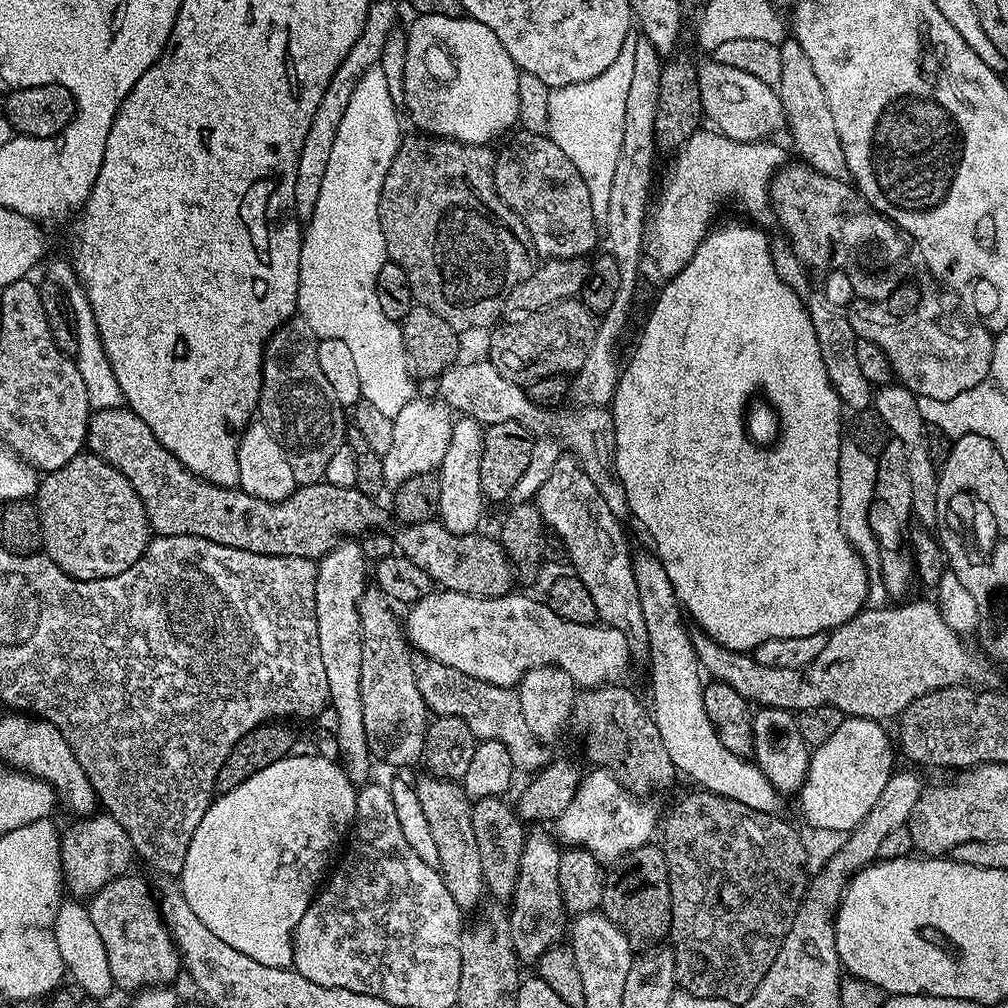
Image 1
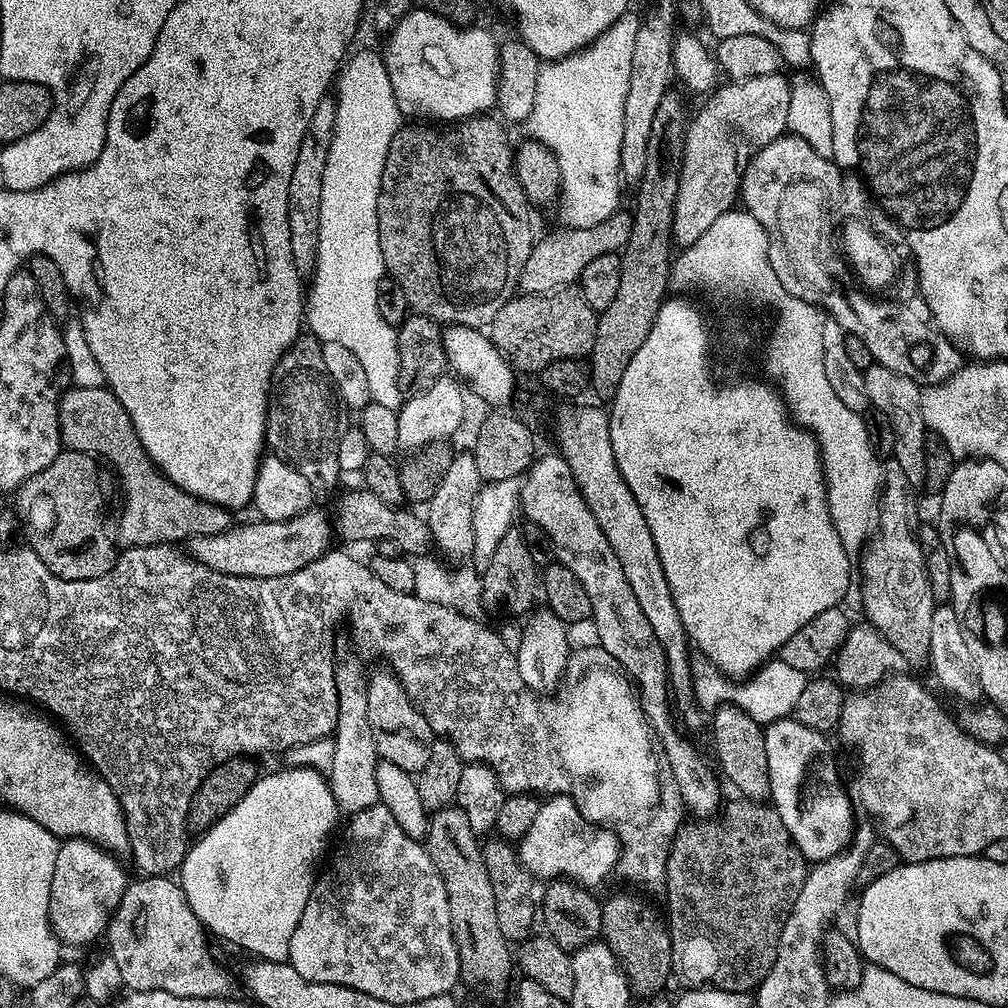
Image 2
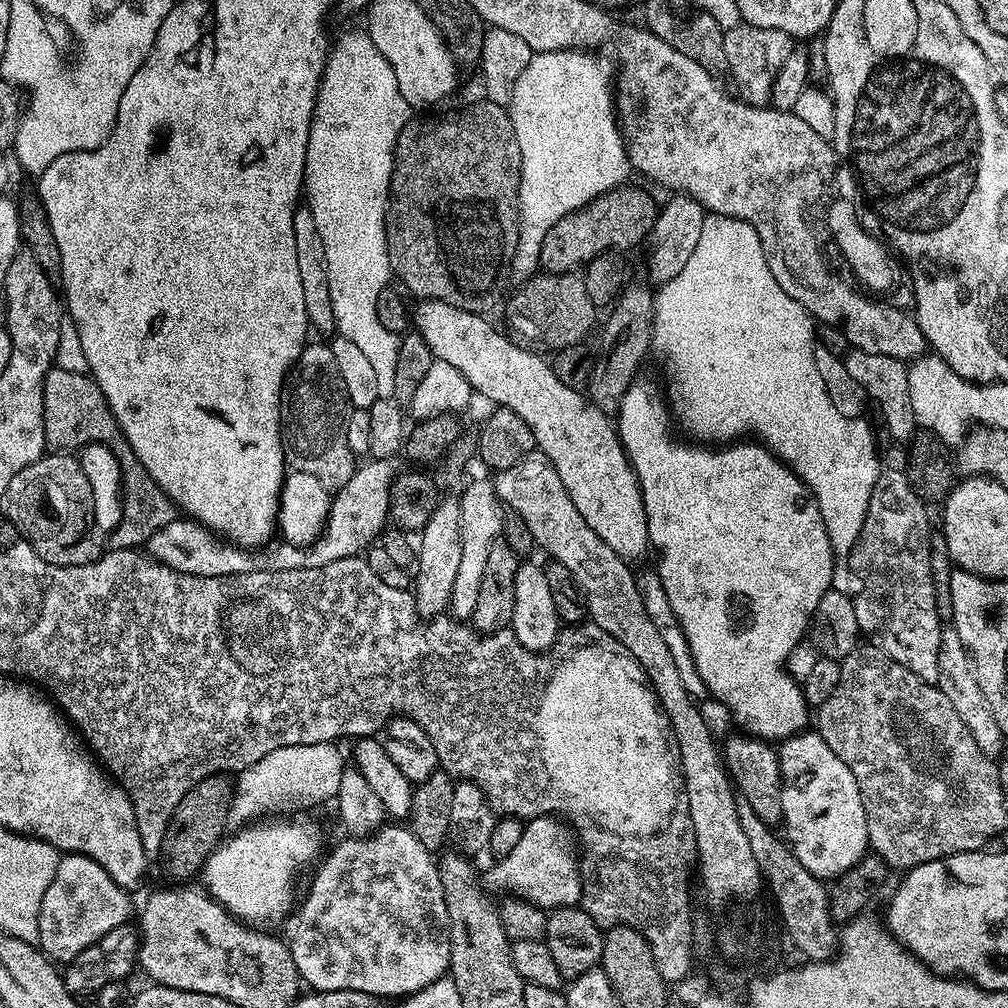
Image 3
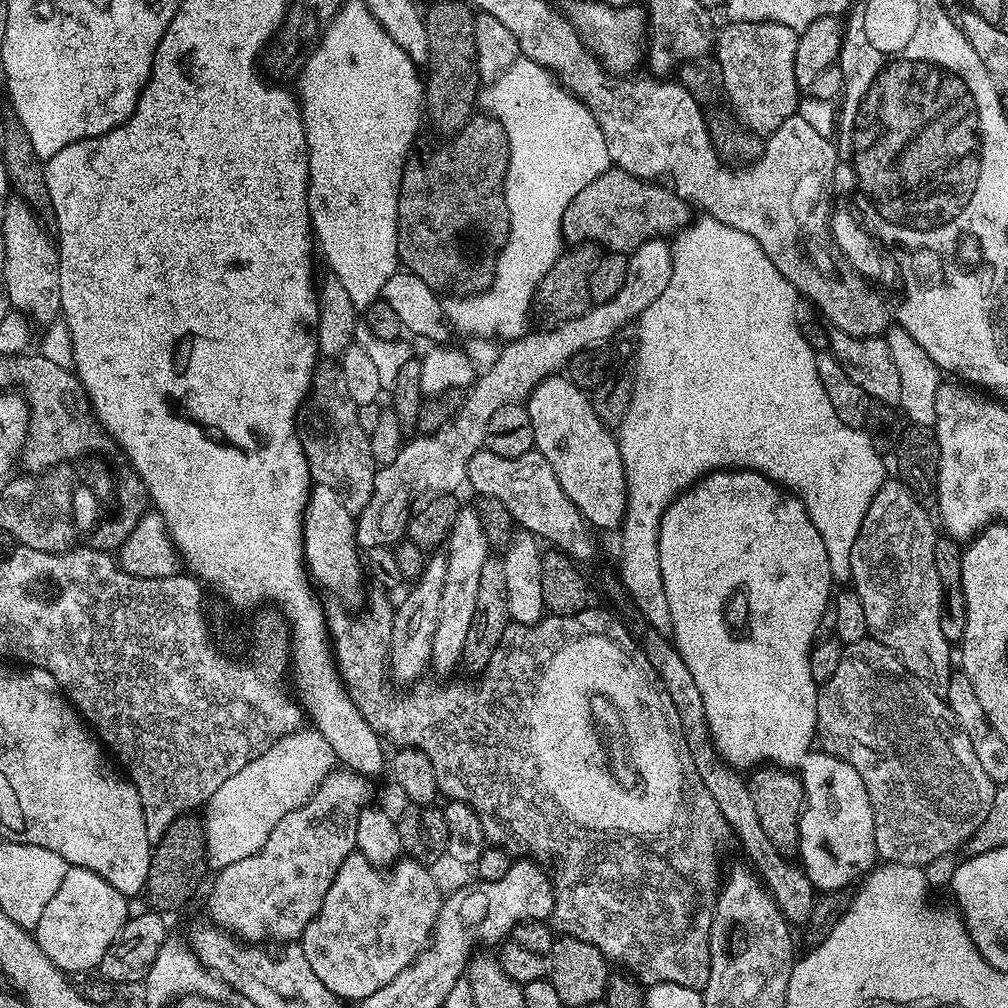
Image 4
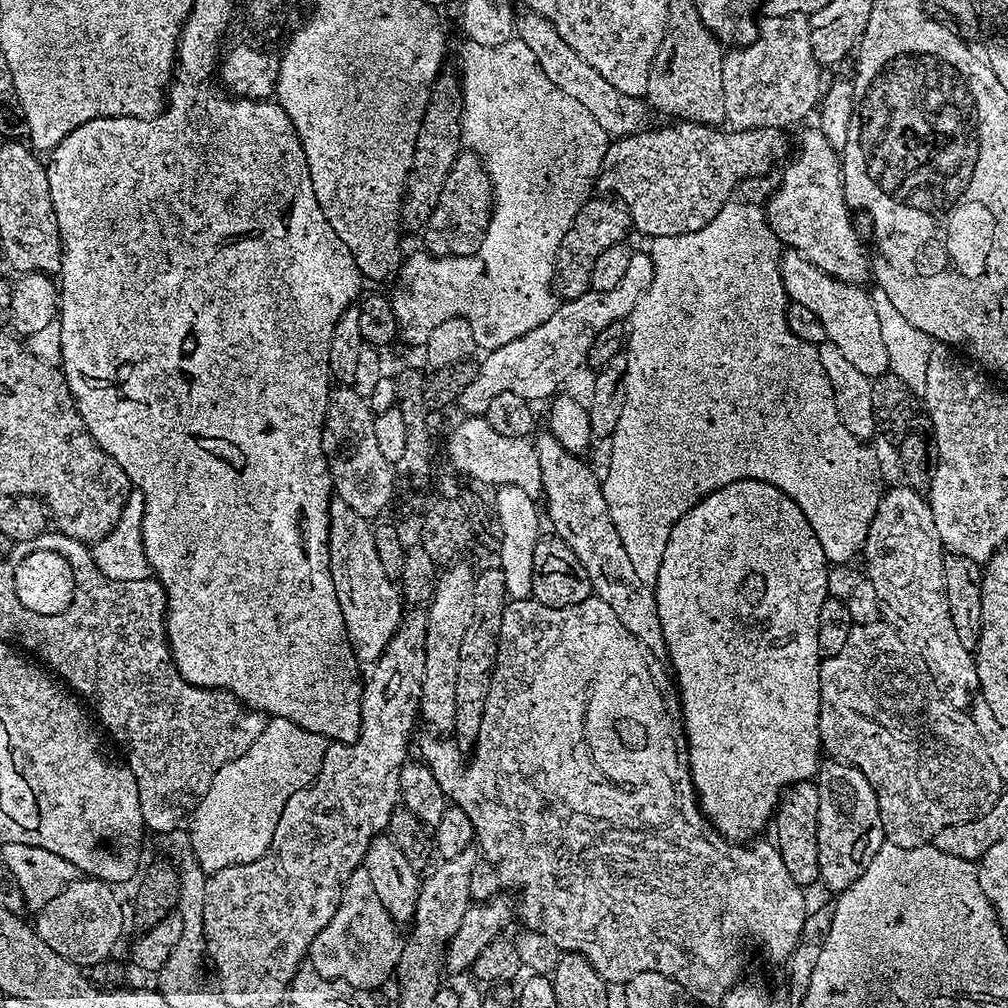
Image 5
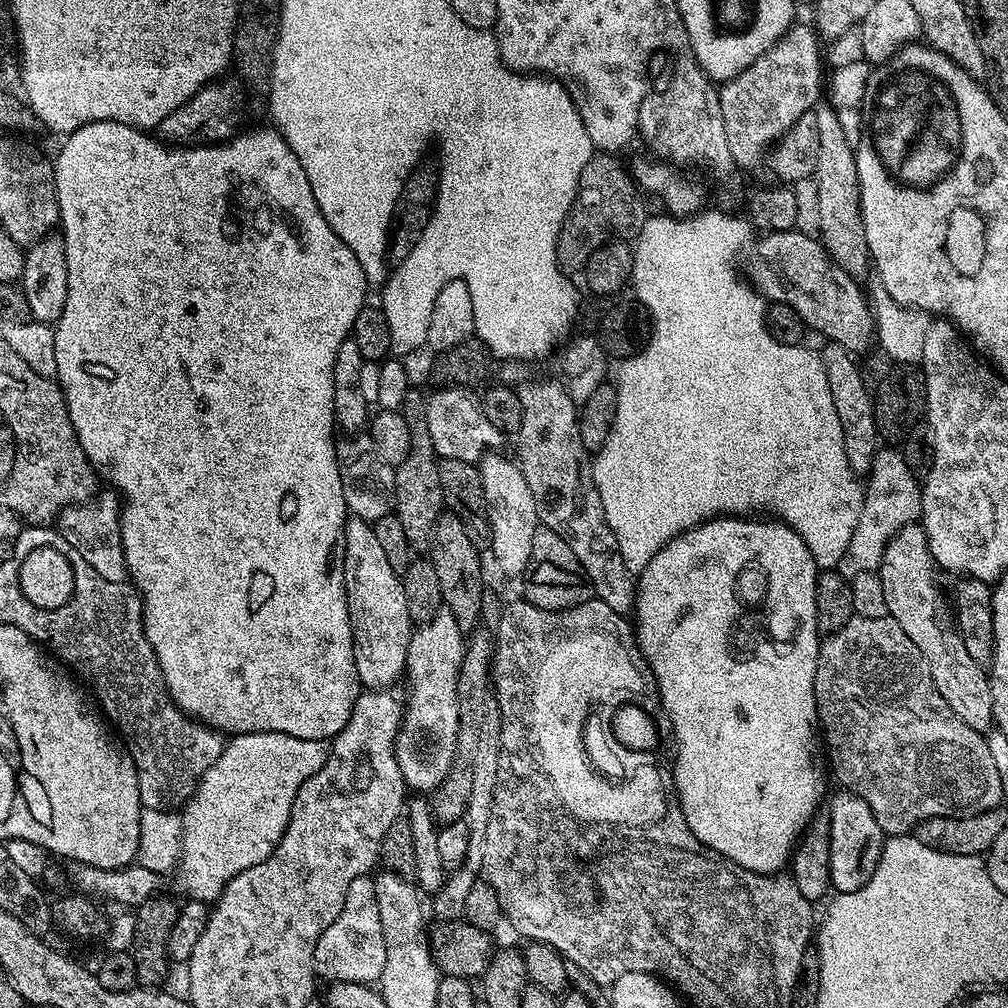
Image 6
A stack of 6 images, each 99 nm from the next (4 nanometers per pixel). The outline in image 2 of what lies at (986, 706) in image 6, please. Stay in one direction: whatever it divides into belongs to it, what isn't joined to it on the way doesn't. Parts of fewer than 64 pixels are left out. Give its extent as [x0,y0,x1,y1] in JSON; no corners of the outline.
[858,459,937,660]

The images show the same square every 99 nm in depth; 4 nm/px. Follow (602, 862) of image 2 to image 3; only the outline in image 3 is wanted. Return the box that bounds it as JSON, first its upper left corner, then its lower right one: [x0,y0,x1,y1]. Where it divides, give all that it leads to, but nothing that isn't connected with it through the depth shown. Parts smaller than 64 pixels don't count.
[482,816,580,910]

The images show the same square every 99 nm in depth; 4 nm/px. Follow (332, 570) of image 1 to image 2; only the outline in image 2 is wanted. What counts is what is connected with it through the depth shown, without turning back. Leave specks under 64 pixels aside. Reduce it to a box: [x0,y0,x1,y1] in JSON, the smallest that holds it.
[326,660,380,814]

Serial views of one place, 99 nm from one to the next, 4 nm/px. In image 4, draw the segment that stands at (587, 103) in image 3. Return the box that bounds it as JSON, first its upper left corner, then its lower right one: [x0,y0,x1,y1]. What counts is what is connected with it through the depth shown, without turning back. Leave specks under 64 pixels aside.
[454,47,610,342]

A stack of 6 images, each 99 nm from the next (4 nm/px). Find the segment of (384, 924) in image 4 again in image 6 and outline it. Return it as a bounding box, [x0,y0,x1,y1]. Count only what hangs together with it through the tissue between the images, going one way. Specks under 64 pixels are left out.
[314,875,386,985]

